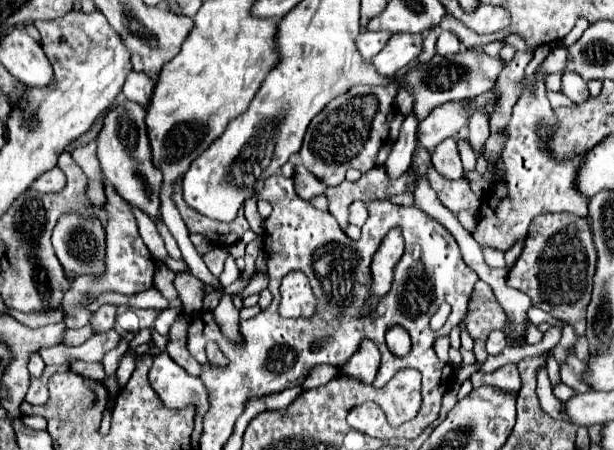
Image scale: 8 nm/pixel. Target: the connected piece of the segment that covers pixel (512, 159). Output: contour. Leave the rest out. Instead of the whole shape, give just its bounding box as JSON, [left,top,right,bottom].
[473,45,589,251]

